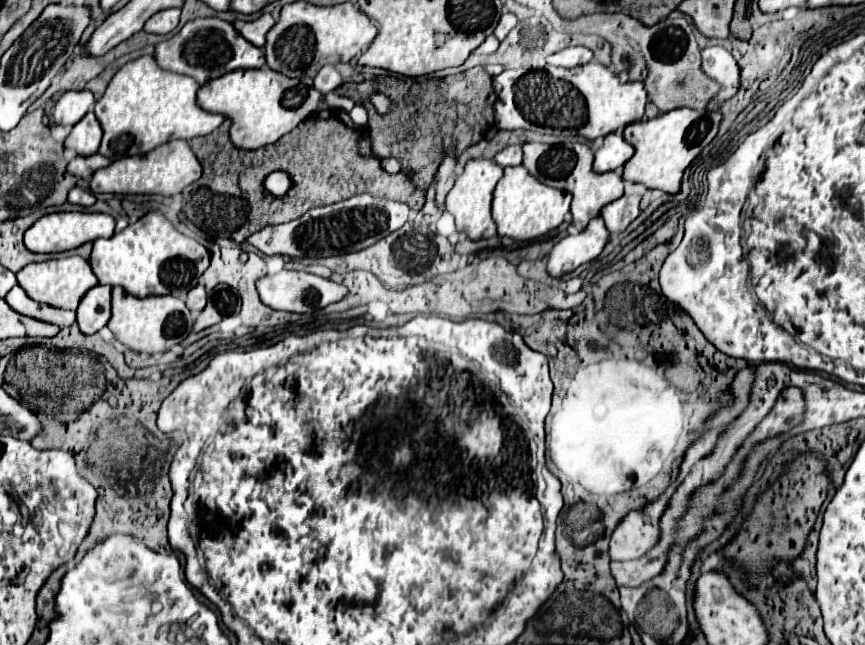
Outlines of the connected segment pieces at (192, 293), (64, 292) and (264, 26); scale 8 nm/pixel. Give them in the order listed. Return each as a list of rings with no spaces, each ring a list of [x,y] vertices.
[[[196,285],[194,289],[188,291],[188,297],[186,297],[186,305],[190,307],[192,315],[198,317],[198,313],[206,307],[206,297],[208,297],[208,291],[204,285]]]
[[[70,255],[62,259],[52,259],[52,261],[42,261],[42,263],[30,263],[24,269],[16,273],[18,285],[34,299],[40,303],[48,303],[52,307],[62,307],[62,309],[76,309],[86,295],[88,289],[98,285],[96,275],[92,273],[90,263],[80,257],[80,255]]]
[[[264,13],[260,19],[256,21],[234,21],[234,27],[236,31],[248,39],[252,45],[256,47],[264,47],[266,43],[266,33],[272,29],[274,25],[274,19],[270,13]]]

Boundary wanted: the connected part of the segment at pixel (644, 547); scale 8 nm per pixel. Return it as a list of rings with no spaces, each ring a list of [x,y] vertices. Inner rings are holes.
[[[670,487],[658,501],[648,503],[642,511],[632,511],[622,519],[612,533],[610,559],[628,561],[644,557],[660,539],[660,519],[668,509],[674,487]]]

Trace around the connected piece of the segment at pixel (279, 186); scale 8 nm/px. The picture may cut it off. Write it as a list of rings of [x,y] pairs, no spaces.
[[[276,171],[276,173],[272,173],[270,177],[266,177],[266,181],[264,181],[264,187],[272,193],[272,195],[284,195],[288,189],[290,189],[290,177],[286,175],[286,173],[282,173],[282,171]]]

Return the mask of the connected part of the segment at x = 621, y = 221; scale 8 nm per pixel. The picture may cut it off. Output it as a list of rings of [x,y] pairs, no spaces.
[[[638,193],[624,195],[604,207],[600,215],[606,221],[606,227],[610,233],[622,233],[640,215],[640,199],[642,195]]]

